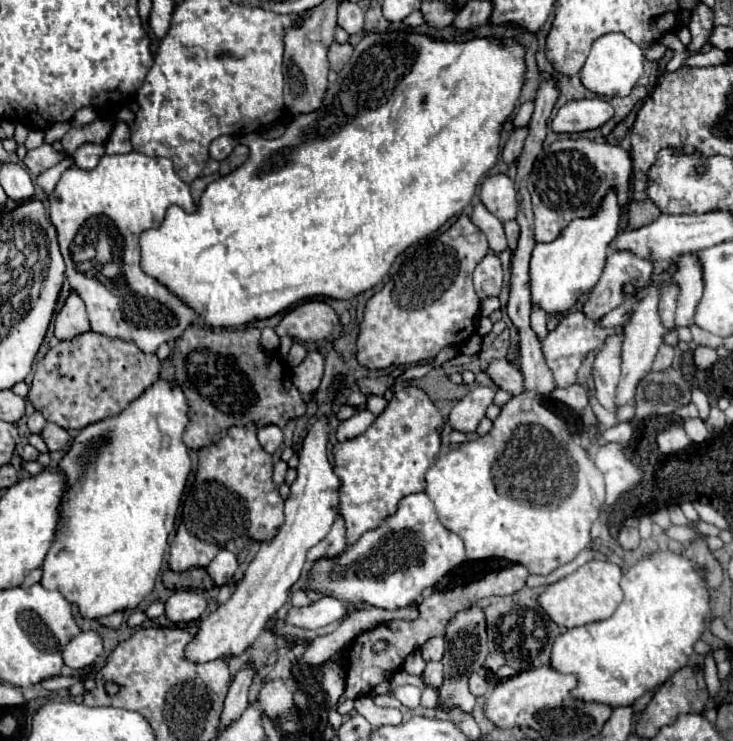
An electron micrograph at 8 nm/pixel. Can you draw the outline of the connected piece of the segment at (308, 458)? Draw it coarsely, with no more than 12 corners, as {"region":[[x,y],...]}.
{"region":[[321,418],[299,452],[285,520],[185,658],[243,654],[289,600],[337,518]]}

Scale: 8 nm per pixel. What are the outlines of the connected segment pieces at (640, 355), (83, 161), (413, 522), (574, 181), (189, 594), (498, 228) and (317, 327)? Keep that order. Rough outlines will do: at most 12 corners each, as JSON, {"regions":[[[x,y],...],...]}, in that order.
{"regions":[[[645,288],[625,324],[617,406],[635,398],[639,380],[667,334],[659,290]],[[83,144],[73,152],[75,166],[91,170],[105,154],[103,146]],[[429,496],[339,556],[307,588],[361,606],[405,608],[461,562],[463,540]],[[555,140],[529,176],[535,240],[629,198],[621,146]],[[174,591],[165,604],[171,622],[187,624],[205,614],[200,591]],[[481,202],[471,222],[487,236],[493,252],[507,248],[503,222]],[[311,300],[287,312],[277,334],[301,342],[325,340],[339,316]]]}

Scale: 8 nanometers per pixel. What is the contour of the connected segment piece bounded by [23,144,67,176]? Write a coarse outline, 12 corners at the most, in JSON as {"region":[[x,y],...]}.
{"region":[[49,144],[27,150],[23,164],[33,176],[55,166],[67,152]]}

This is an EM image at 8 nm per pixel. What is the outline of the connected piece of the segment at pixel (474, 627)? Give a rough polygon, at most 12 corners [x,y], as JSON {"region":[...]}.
{"region":[[479,606],[447,624],[443,684],[445,712],[471,714],[467,680],[487,658],[487,624]]}

